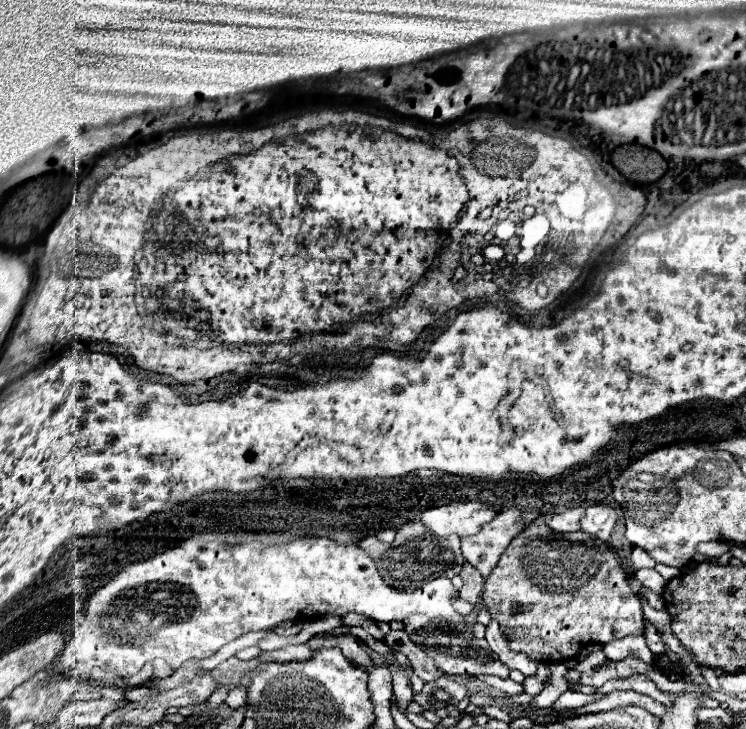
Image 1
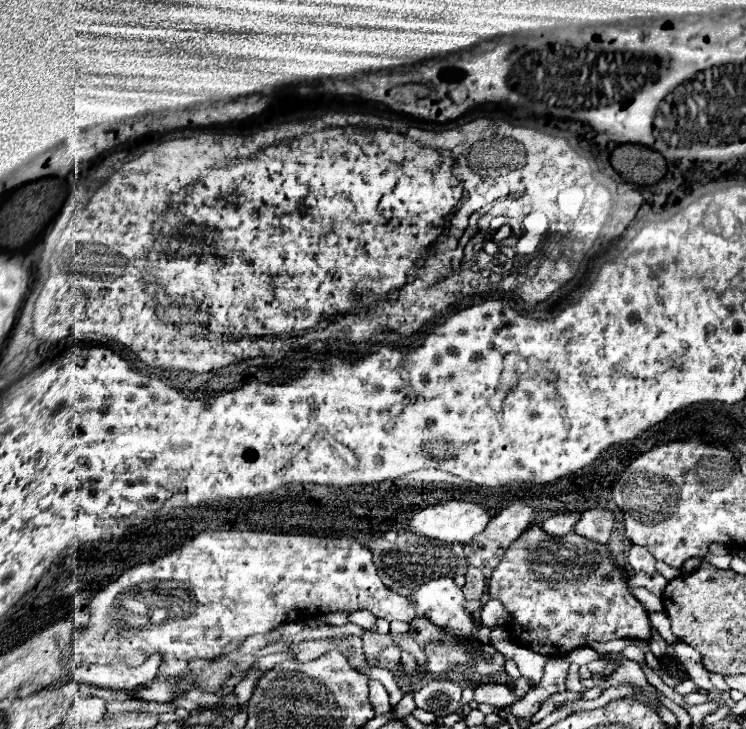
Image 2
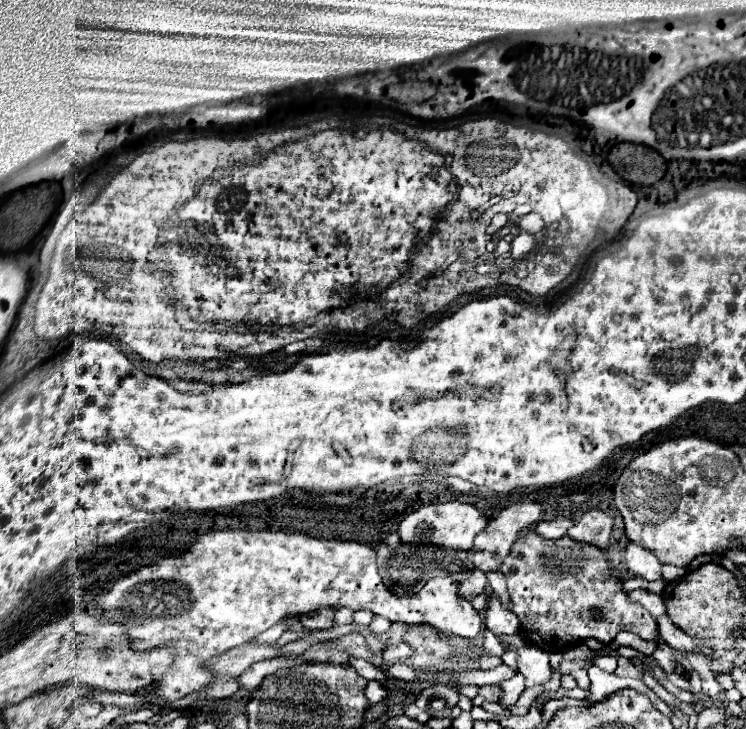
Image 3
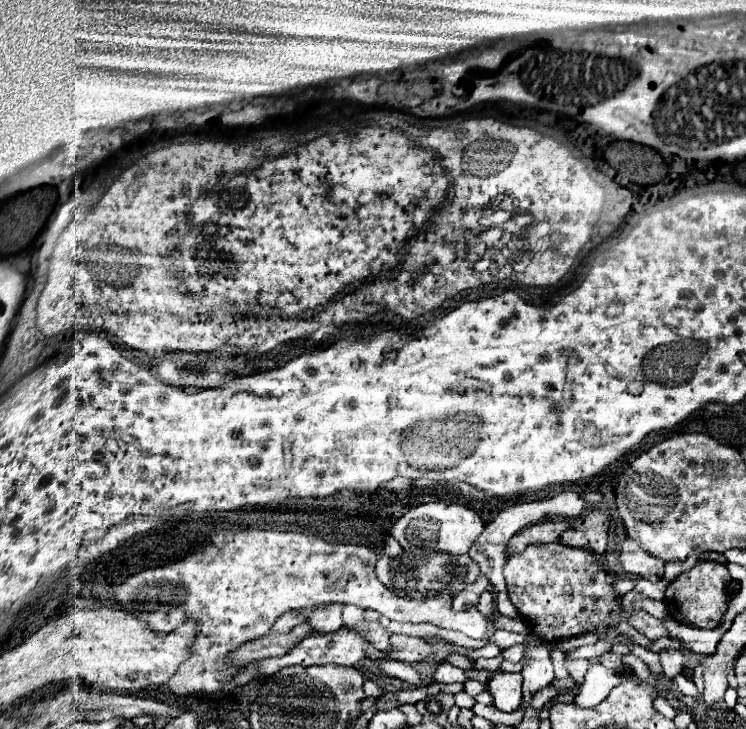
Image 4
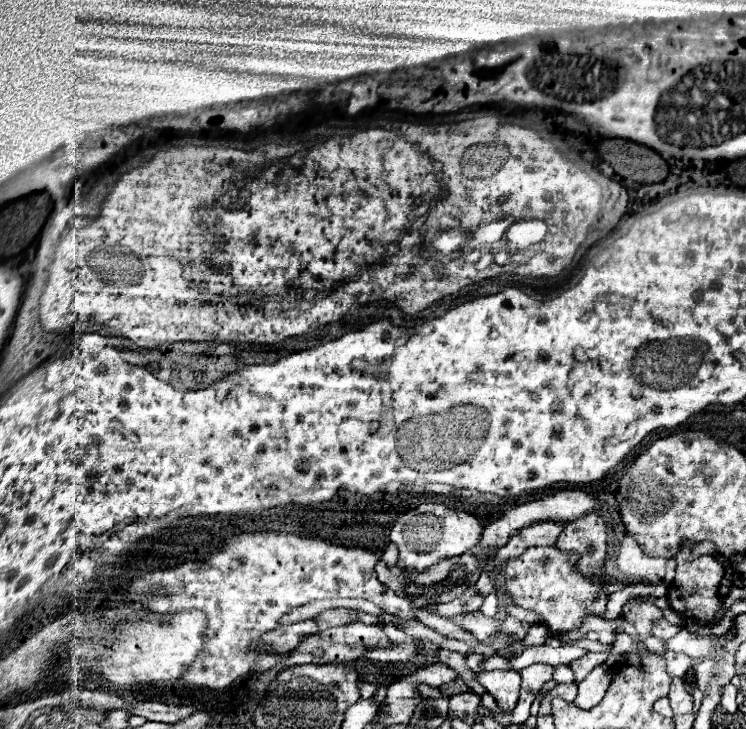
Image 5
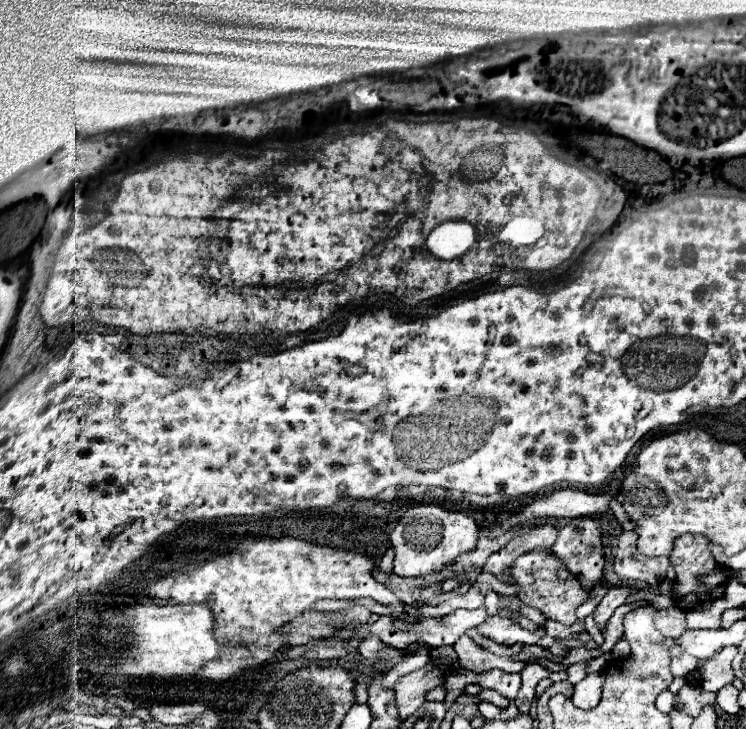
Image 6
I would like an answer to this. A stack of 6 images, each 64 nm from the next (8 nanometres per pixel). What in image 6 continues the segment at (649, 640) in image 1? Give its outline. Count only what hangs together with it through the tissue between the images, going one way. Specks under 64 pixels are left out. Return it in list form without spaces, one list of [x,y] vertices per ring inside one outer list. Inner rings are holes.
[[[674,644],[670,648],[670,658],[672,658],[672,664],[670,664],[670,670],[674,676],[686,676],[688,672],[696,670],[700,660],[690,656],[686,650],[682,650],[678,644]]]

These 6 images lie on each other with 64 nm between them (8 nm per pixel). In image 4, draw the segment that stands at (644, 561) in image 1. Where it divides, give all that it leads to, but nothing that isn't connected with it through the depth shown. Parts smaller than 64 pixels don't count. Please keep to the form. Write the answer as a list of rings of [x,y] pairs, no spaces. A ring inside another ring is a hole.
[[[626,538],[622,544],[620,564],[626,572],[634,574],[636,578],[646,578],[650,582],[660,582],[664,578],[664,562],[656,560],[656,556],[650,556],[644,552],[634,540]]]

